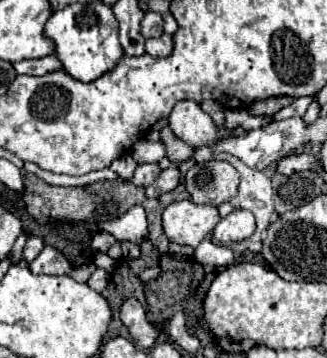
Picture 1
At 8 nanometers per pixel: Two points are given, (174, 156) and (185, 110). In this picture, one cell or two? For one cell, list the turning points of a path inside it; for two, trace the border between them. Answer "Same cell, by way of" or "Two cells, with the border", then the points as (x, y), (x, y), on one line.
Two cells, with the border (167, 125), (177, 138), (180, 138), (183, 142), (196, 149)

